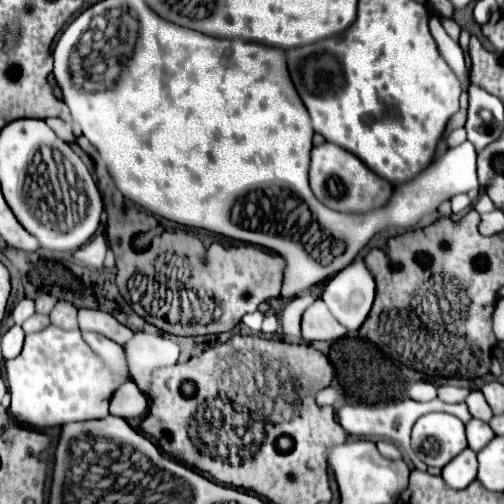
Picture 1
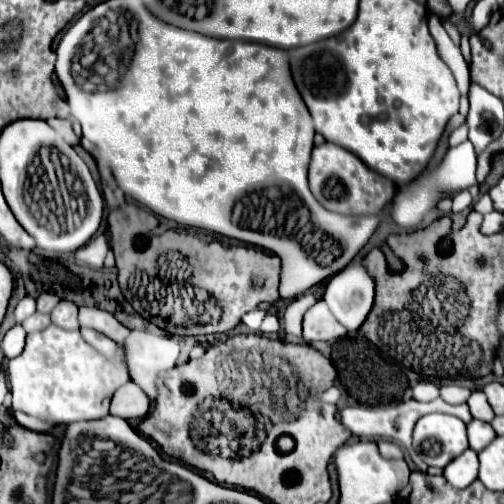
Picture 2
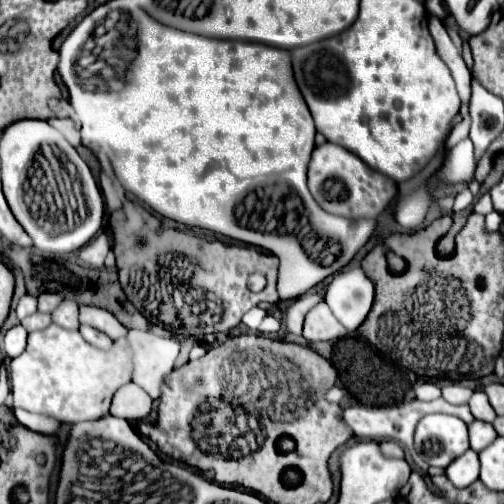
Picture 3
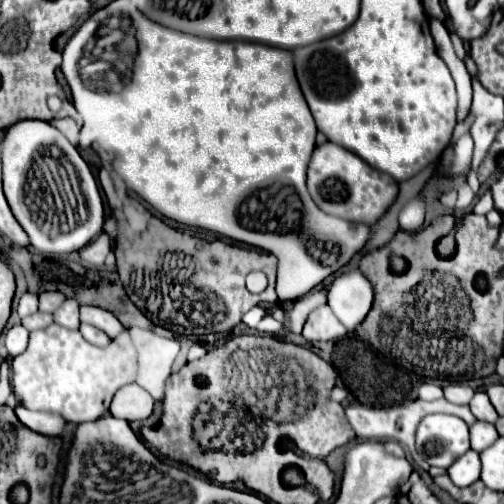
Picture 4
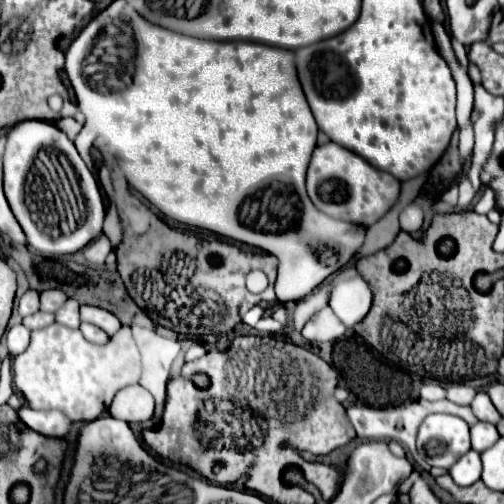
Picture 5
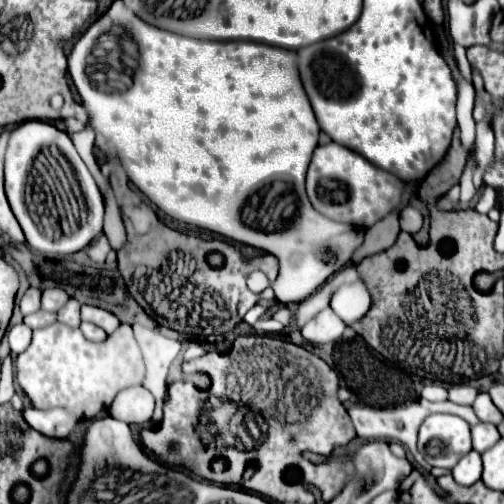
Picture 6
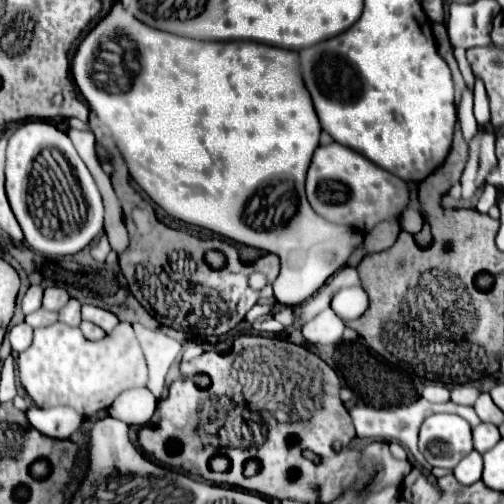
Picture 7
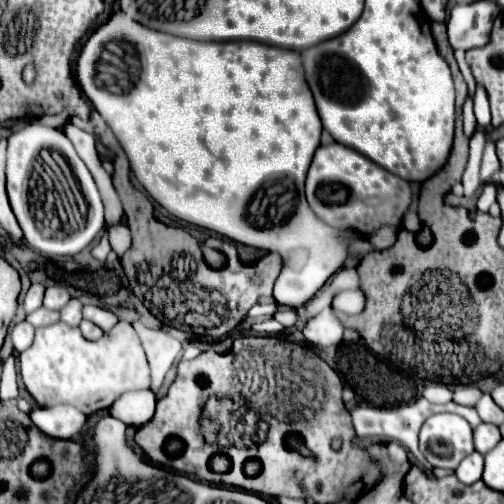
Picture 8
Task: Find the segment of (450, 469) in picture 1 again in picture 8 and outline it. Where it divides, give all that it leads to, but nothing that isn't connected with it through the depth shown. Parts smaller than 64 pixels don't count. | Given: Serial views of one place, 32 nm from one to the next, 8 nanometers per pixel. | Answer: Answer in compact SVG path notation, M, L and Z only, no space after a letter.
M472 452L470 456L466 456L460 462L460 466L454 470L454 474L462 484L474 484L474 482L478 482L482 478L482 464L484 464L482 454Z

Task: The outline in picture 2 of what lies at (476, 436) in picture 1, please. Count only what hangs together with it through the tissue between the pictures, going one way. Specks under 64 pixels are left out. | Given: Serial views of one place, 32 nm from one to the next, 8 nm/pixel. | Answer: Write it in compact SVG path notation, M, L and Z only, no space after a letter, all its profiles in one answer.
M472 420L468 424L468 442L474 452L480 452L482 448L486 448L494 438L496 438L496 432L492 430L490 424L482 420Z

